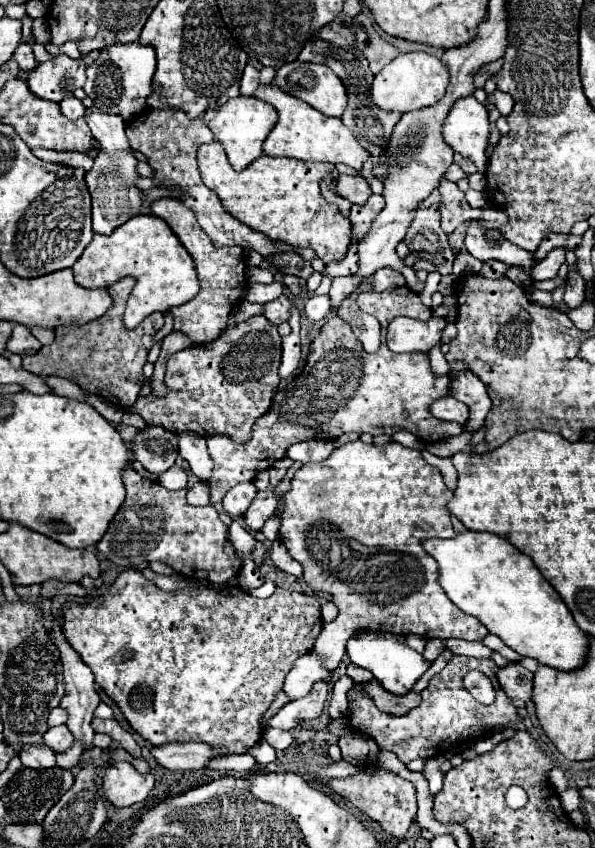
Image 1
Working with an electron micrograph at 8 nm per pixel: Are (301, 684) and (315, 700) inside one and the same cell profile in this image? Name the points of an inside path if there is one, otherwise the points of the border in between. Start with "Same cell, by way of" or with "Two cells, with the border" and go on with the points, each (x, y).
Two cells, with the border (289, 701), (307, 696), (318, 681), (329, 684)

